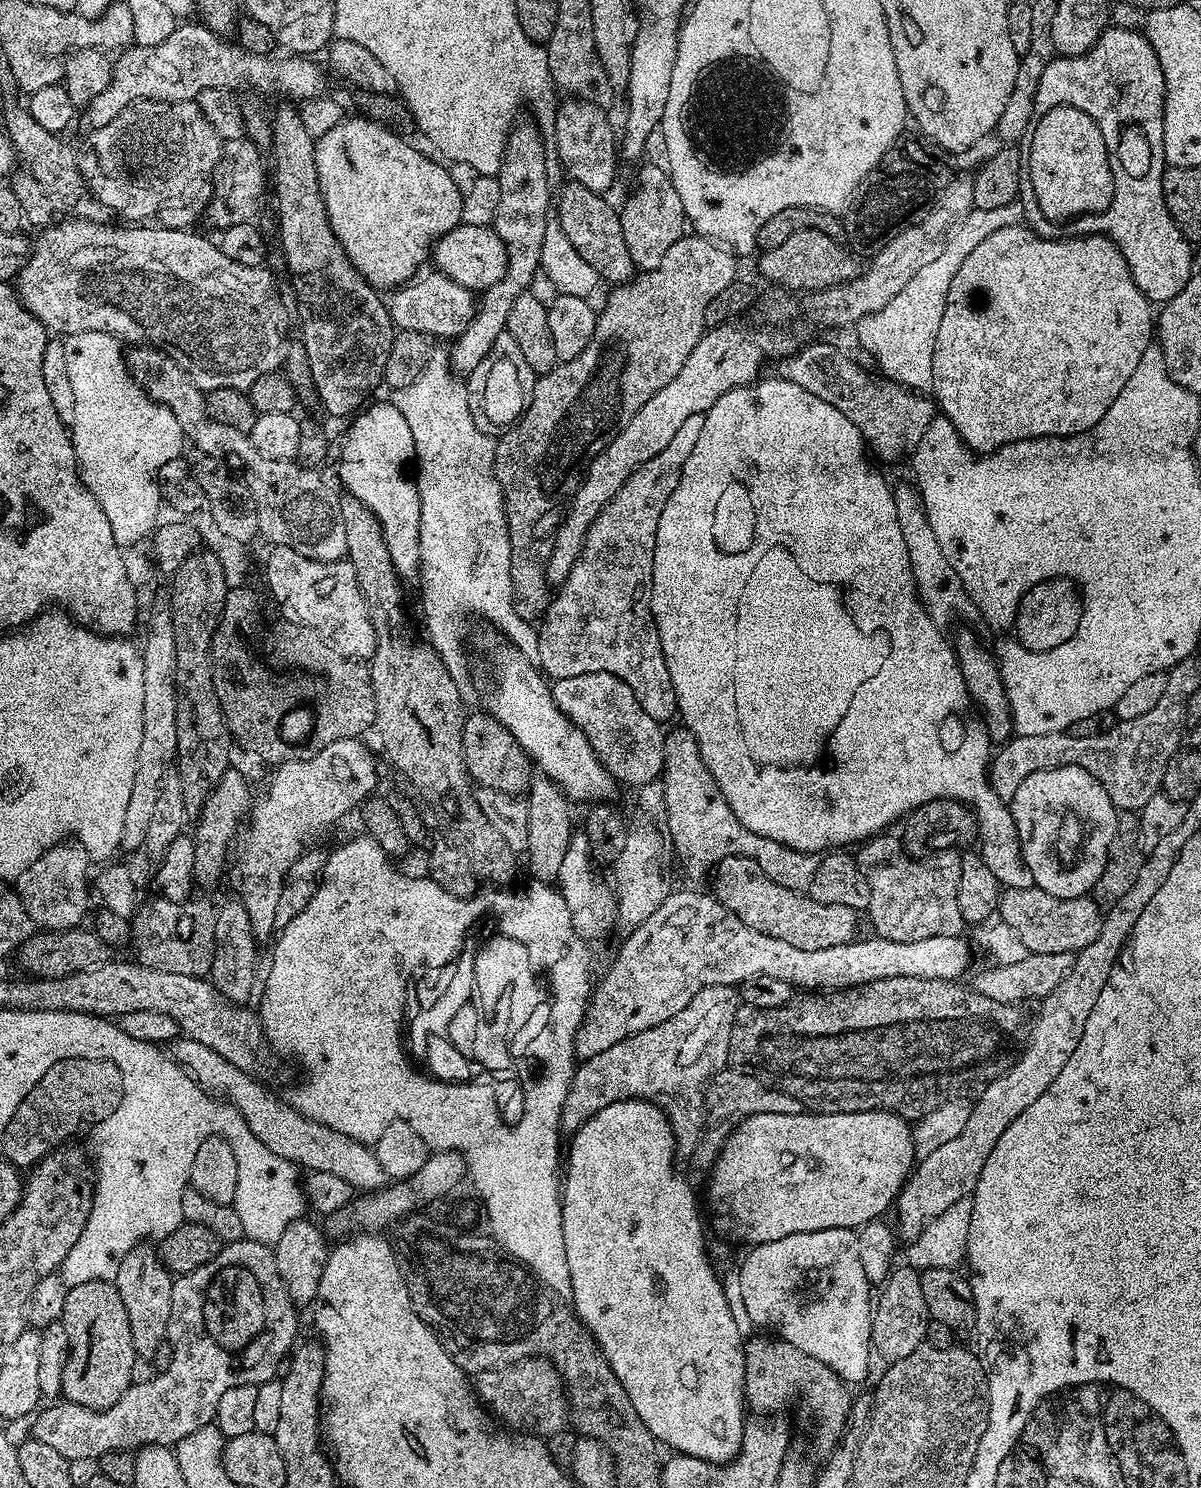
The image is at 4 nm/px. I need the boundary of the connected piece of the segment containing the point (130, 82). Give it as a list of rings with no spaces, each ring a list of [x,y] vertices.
[[[192,22],[181,23],[174,30],[174,34],[166,38],[163,45],[167,51],[173,52],[172,69],[169,70],[168,76],[156,69],[158,49],[154,46],[130,46],[119,53],[120,58],[117,57],[113,61],[110,84],[87,104],[81,115],[80,123],[82,122],[86,130],[92,131],[106,126],[134,101],[161,100],[173,104],[179,100],[196,100],[202,90],[211,88],[240,90],[243,84],[249,84],[254,91],[261,92],[264,96],[289,96],[290,99],[296,100],[292,102],[314,99],[325,91],[325,69],[320,69],[315,64],[315,59],[299,54],[250,54],[231,39],[211,32],[202,22],[188,23]]]

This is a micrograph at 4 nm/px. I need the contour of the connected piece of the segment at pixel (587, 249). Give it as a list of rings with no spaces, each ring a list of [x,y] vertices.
[[[570,180],[558,192],[554,204],[554,216],[563,234],[569,239],[580,257],[593,266],[601,279],[609,284],[619,286],[628,283],[635,275],[636,267],[626,248],[625,236],[622,234],[620,212],[606,200],[601,193],[592,192],[581,183]]]

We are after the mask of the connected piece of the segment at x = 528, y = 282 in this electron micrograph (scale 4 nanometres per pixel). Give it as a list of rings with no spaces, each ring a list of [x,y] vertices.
[[[531,123],[522,124],[513,127],[509,132],[504,147],[504,160],[498,166],[502,199],[498,202],[494,227],[498,238],[502,238],[508,251],[506,274],[494,286],[484,289],[476,306],[475,318],[470,322],[470,326],[466,326],[461,336],[455,337],[453,344],[456,345],[450,348],[450,364],[457,373],[464,372],[460,374],[470,374],[476,369],[478,362],[482,362],[482,358],[490,354],[494,338],[498,338],[498,334],[507,329],[510,306],[514,306],[514,298],[529,291],[533,287],[532,279],[540,272],[540,251],[544,245],[546,226],[550,223],[550,205],[554,200],[554,192],[548,189],[545,137],[539,127]]]

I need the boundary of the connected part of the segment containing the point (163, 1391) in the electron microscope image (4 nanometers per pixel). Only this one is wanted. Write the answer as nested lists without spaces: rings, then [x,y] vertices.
[[[247,1238],[225,1243],[206,1266],[198,1266],[198,1270],[173,1279],[166,1340],[176,1349],[172,1352],[168,1369],[158,1373],[149,1384],[133,1383],[114,1406],[103,1410],[67,1402],[52,1402],[49,1408],[41,1407],[34,1416],[36,1421],[32,1424],[31,1439],[46,1442],[46,1446],[58,1450],[58,1454],[69,1462],[96,1462],[108,1452],[139,1450],[145,1444],[175,1446],[182,1438],[194,1434],[194,1430],[207,1428],[215,1421],[218,1398],[222,1398],[230,1386],[265,1384],[281,1371],[286,1357],[297,1343],[296,1312],[297,1305],[292,1303],[278,1274],[276,1257],[269,1245]]]

